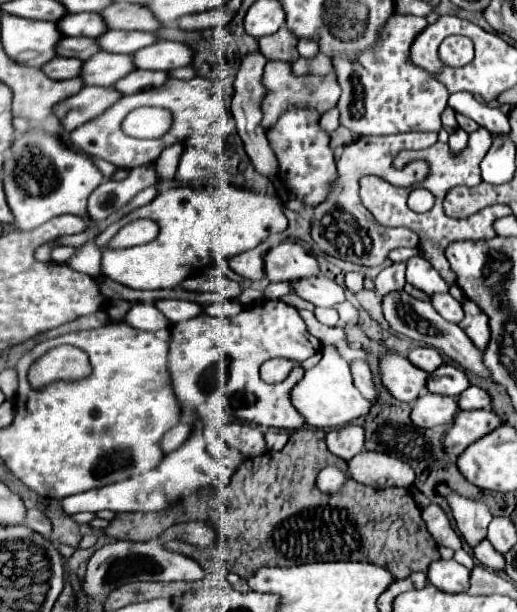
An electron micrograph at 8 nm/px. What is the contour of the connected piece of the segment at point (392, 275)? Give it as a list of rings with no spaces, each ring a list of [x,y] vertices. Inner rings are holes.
[[[405,263],[387,265],[375,279],[375,291],[379,299],[391,291],[403,289],[403,285],[405,285]]]

